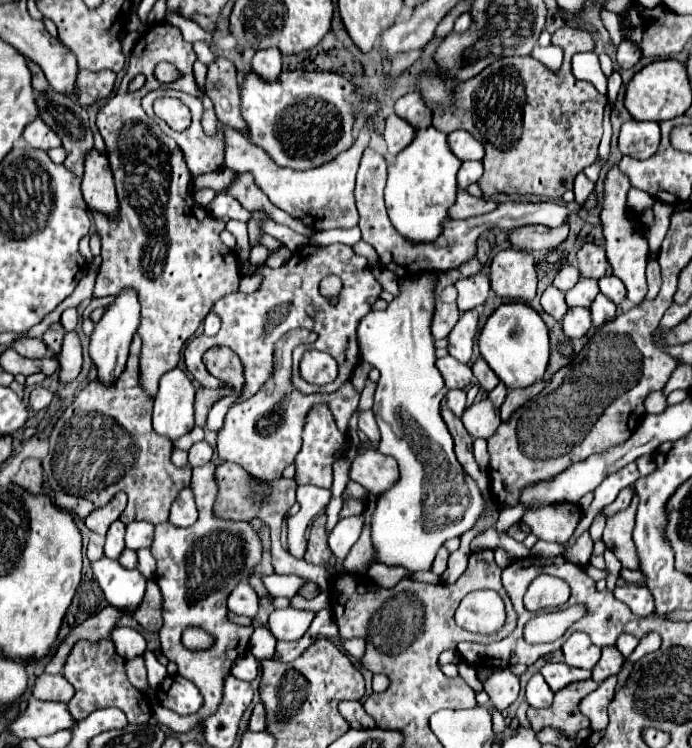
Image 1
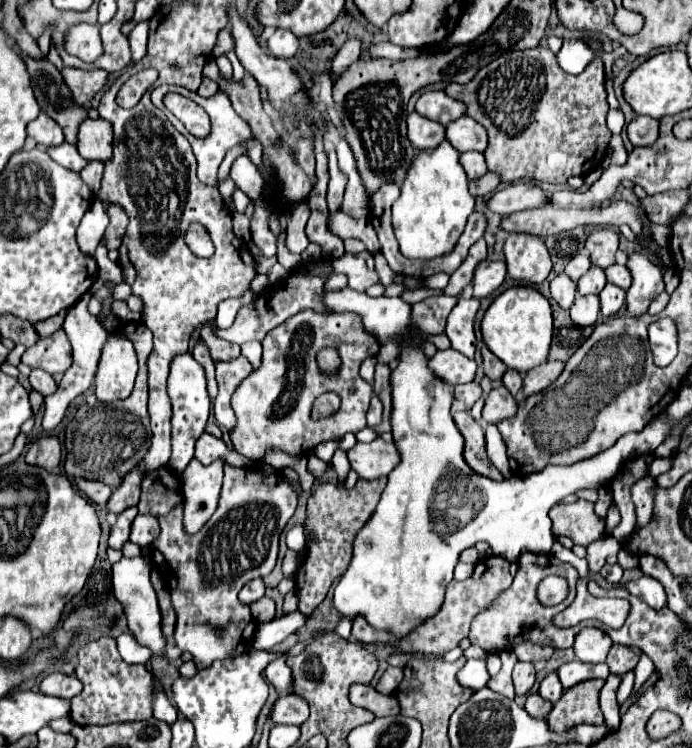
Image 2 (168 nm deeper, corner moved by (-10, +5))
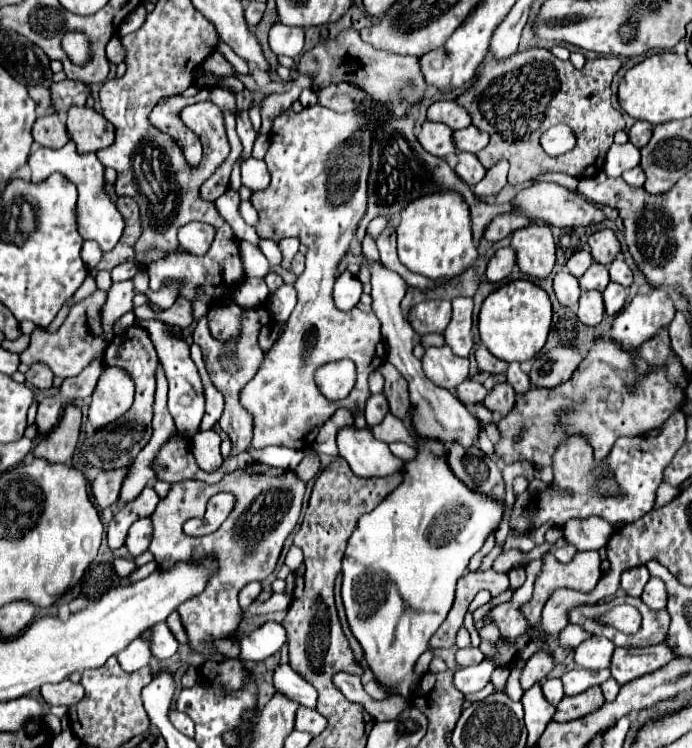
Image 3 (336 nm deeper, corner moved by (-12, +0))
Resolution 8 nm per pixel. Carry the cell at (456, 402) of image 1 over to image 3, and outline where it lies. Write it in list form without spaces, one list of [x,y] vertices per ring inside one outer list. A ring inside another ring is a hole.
[[[474,380],[462,382],[462,384],[456,388],[456,392],[458,392],[458,398],[460,398],[466,406],[470,406],[470,404],[482,404],[484,398],[486,398],[486,394],[488,394],[486,388],[484,388],[482,384],[474,382]]]

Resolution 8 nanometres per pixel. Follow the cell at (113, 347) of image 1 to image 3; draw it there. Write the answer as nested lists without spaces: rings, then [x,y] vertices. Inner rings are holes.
[[[106,366],[104,374],[98,380],[98,386],[92,394],[92,402],[90,402],[90,410],[88,410],[88,418],[92,422],[92,426],[98,430],[102,426],[106,426],[108,422],[120,418],[134,402],[134,382],[128,374],[128,370],[120,370],[120,366]]]

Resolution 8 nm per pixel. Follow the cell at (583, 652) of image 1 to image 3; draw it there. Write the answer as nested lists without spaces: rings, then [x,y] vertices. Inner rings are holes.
[[[590,636],[576,650],[576,664],[588,670],[602,670],[610,666],[610,658],[614,652],[614,642],[602,636]]]

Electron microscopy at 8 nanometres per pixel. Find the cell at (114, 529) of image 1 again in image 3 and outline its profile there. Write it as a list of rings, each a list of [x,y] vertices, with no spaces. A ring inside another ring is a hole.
[[[146,486],[136,500],[124,504],[124,506],[112,516],[112,522],[108,524],[108,534],[106,534],[106,538],[108,538],[110,550],[116,550],[116,548],[124,546],[128,528],[130,528],[136,520],[150,516],[158,502],[160,502],[160,496],[156,494],[156,490],[152,490],[152,486]]]

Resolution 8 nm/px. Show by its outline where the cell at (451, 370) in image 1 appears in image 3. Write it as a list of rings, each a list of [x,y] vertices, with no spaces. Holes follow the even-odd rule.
[[[444,344],[440,348],[428,348],[422,358],[424,374],[440,388],[456,388],[460,382],[468,380],[468,358],[452,354]]]

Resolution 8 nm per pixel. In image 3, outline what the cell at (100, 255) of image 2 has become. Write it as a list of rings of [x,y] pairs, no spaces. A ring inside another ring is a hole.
[[[70,140],[66,146],[52,150],[52,148],[38,148],[34,154],[30,154],[28,164],[32,168],[32,180],[40,182],[52,172],[62,172],[70,182],[78,186],[78,232],[84,240],[96,240],[102,248],[102,252],[112,250],[124,230],[124,218],[116,210],[114,202],[106,194],[106,202],[102,200],[102,186],[104,186],[104,166],[96,158],[96,154],[78,154],[74,142]]]

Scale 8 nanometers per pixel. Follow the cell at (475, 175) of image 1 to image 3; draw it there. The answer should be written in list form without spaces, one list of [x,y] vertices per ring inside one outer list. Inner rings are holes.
[[[460,152],[458,154],[458,164],[454,168],[454,172],[468,184],[468,186],[474,186],[478,184],[484,174],[486,174],[486,168],[480,164],[480,160],[468,152]]]

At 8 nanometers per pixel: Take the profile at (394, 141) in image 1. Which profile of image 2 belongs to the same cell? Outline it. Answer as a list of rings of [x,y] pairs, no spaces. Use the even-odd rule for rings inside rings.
[[[412,111],[406,117],[406,123],[408,123],[408,139],[412,141],[412,145],[416,149],[424,149],[424,151],[430,149],[432,151],[446,139],[446,127],[444,125],[440,125],[432,119],[426,119],[416,111]]]

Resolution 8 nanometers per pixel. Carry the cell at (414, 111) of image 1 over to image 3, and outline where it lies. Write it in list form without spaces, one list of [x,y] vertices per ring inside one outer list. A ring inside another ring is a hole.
[[[438,100],[438,102],[434,102],[428,108],[426,116],[428,116],[428,120],[442,122],[442,124],[450,126],[452,130],[470,126],[470,114],[462,106],[452,102],[452,100]]]

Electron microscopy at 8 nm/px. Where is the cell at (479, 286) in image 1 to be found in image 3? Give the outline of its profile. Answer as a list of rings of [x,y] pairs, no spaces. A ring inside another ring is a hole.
[[[500,248],[488,262],[488,270],[486,270],[486,278],[492,284],[498,284],[502,280],[506,280],[512,272],[516,264],[516,256],[512,248]]]

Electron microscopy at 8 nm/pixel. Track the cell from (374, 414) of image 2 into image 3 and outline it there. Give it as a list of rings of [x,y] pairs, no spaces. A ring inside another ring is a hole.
[[[372,394],[366,402],[366,424],[368,426],[376,426],[384,420],[384,416],[388,414],[388,402],[384,398],[384,394]]]

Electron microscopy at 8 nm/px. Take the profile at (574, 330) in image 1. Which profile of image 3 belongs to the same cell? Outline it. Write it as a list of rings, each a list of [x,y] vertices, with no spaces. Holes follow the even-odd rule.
[[[582,292],[576,316],[578,316],[578,320],[580,320],[582,324],[586,324],[586,326],[596,326],[596,324],[600,324],[602,316],[604,316],[602,294],[600,294],[600,292]]]

